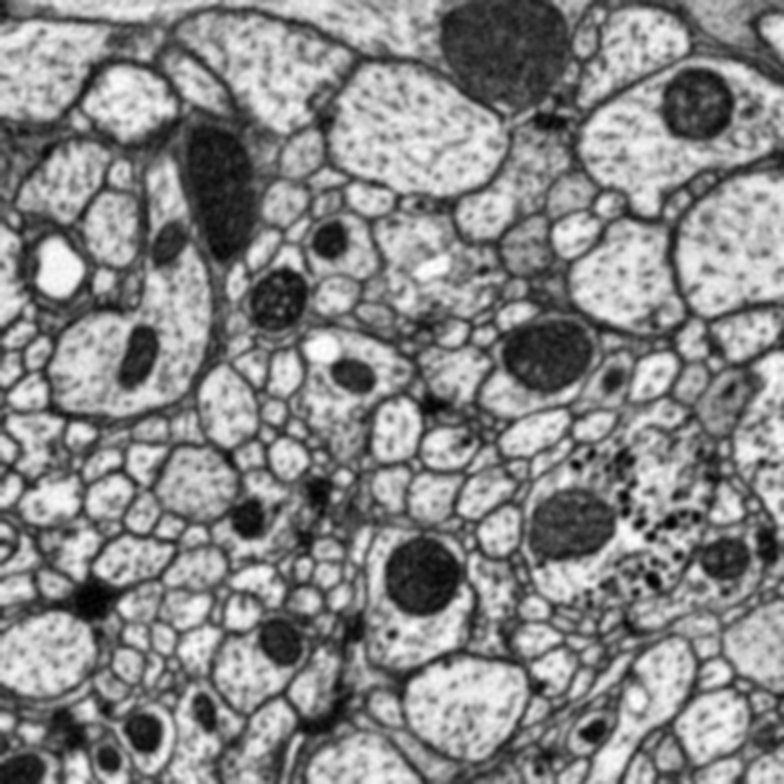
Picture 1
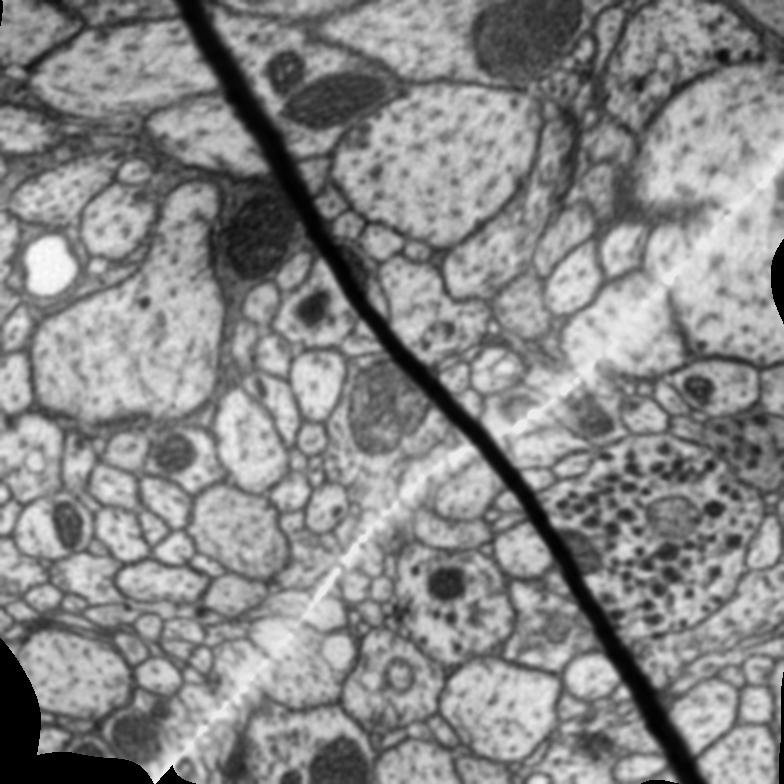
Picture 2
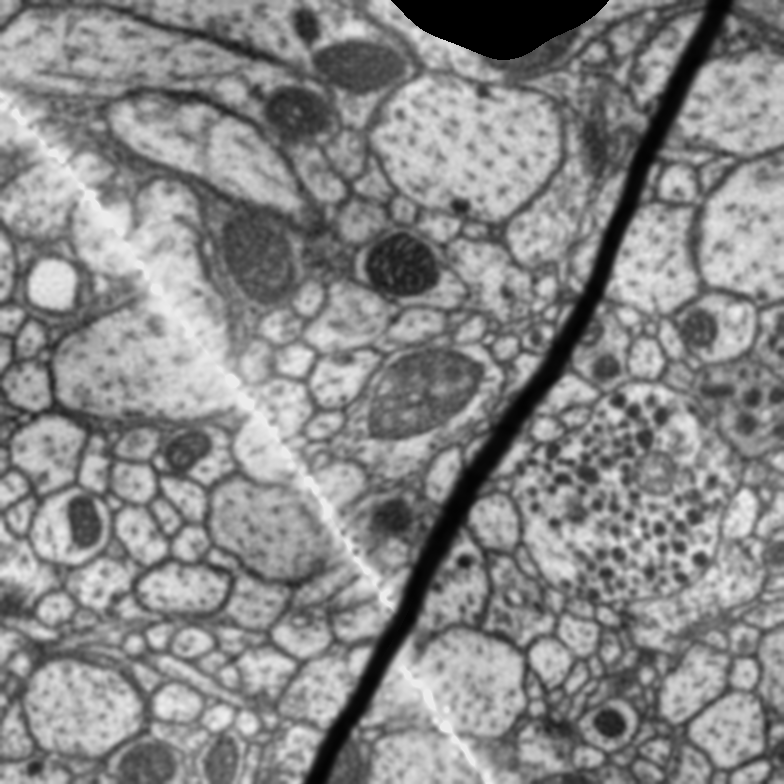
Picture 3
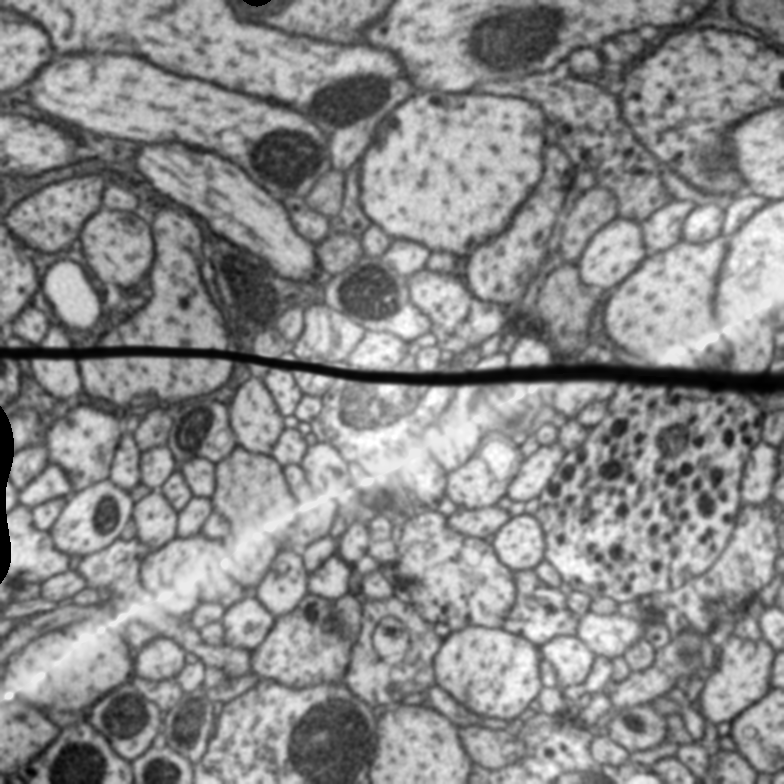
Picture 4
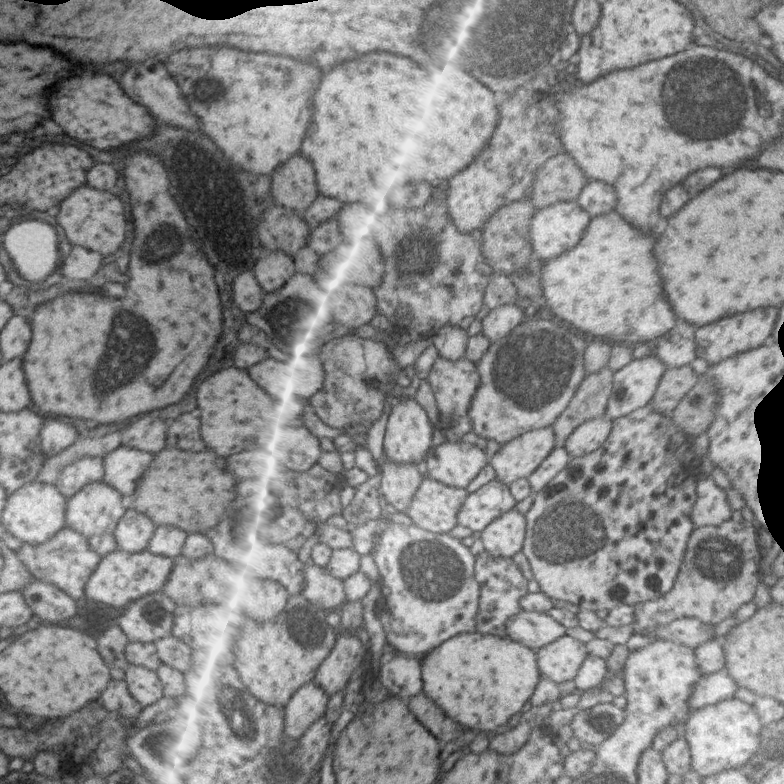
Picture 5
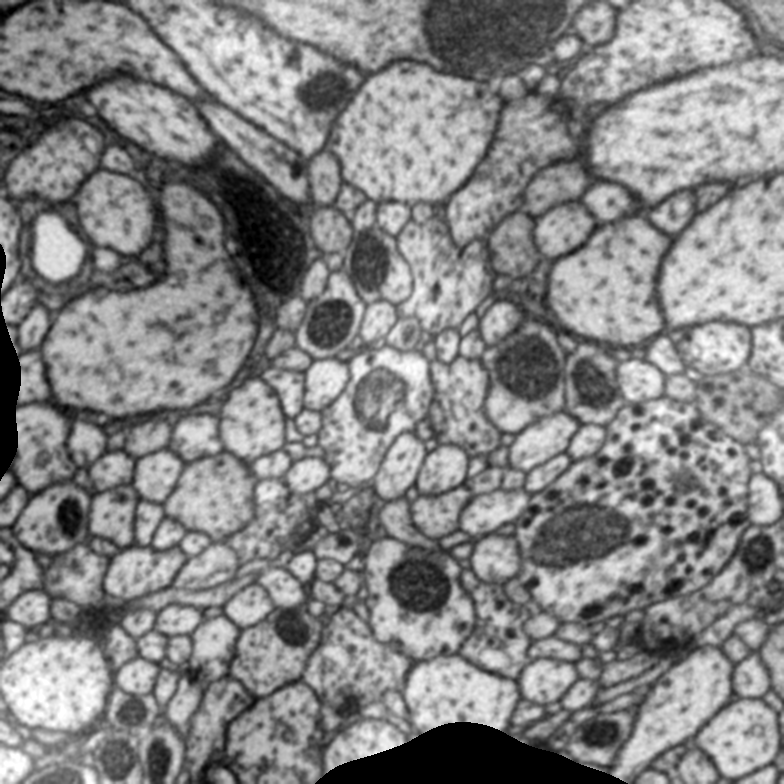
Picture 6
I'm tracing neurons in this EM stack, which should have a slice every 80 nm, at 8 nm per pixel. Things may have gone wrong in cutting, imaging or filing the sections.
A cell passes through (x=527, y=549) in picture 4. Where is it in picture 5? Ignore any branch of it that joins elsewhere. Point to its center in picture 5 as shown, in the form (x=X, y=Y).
(x=503, y=539)

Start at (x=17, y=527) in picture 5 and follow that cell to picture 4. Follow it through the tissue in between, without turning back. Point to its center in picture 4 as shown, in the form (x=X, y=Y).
(x=94, y=520)

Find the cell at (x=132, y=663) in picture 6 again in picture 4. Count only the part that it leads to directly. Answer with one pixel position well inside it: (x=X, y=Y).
(x=157, y=661)

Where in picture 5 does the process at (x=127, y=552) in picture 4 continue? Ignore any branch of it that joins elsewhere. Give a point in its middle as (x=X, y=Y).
(x=64, y=561)

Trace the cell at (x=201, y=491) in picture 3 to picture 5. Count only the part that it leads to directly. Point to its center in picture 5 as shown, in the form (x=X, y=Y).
(x=123, y=466)

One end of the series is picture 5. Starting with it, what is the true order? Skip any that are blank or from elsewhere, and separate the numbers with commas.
5, 1, 6, 2, 3, 4

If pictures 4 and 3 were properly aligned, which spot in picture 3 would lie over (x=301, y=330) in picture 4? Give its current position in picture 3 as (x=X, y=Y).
(x=328, y=314)

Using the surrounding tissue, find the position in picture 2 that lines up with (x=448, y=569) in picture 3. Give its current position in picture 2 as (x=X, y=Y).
(x=478, y=604)

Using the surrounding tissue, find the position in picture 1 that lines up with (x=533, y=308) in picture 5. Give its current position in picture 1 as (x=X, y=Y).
(x=547, y=302)

